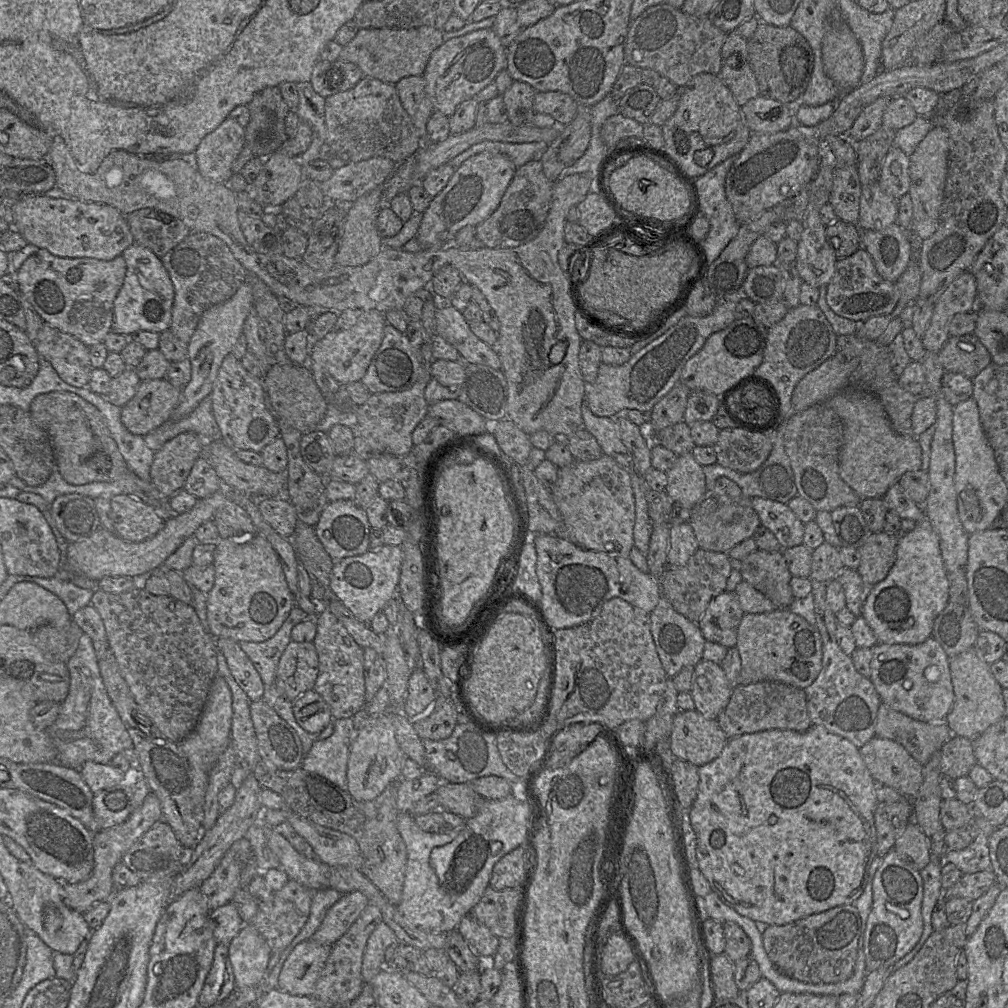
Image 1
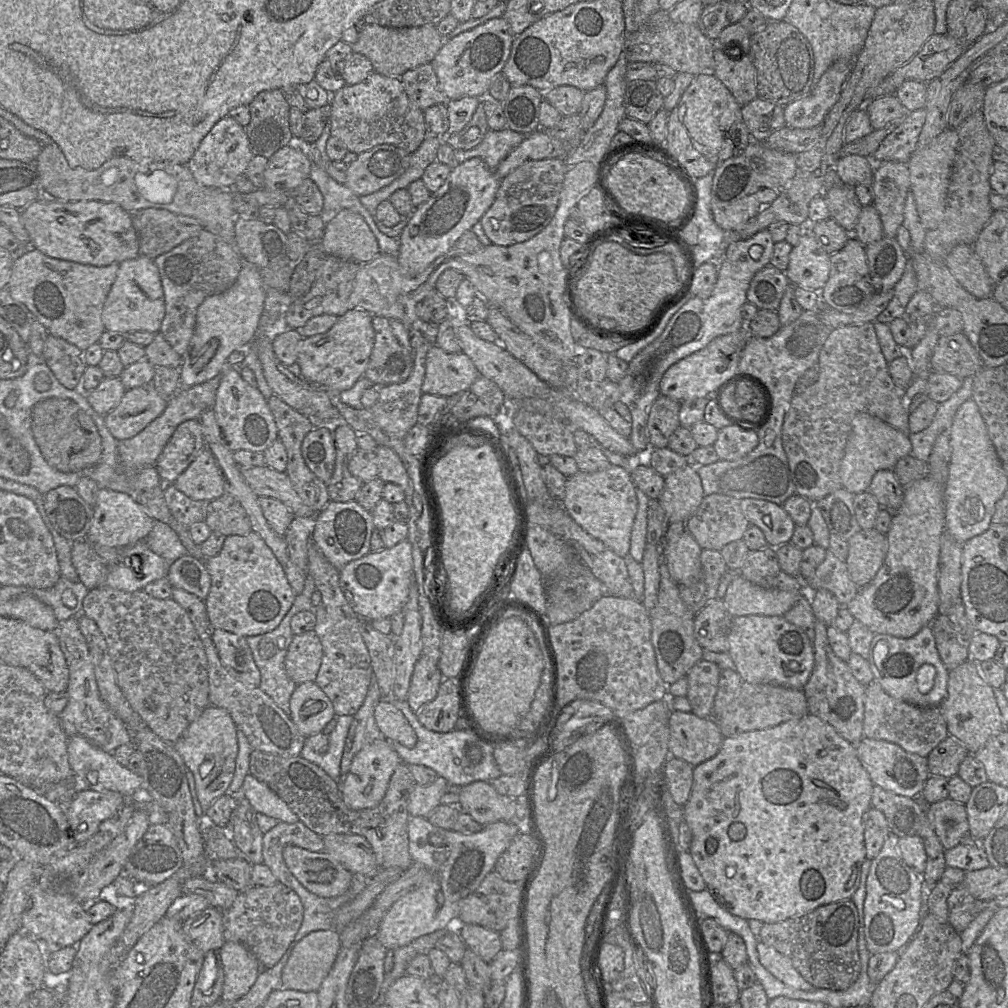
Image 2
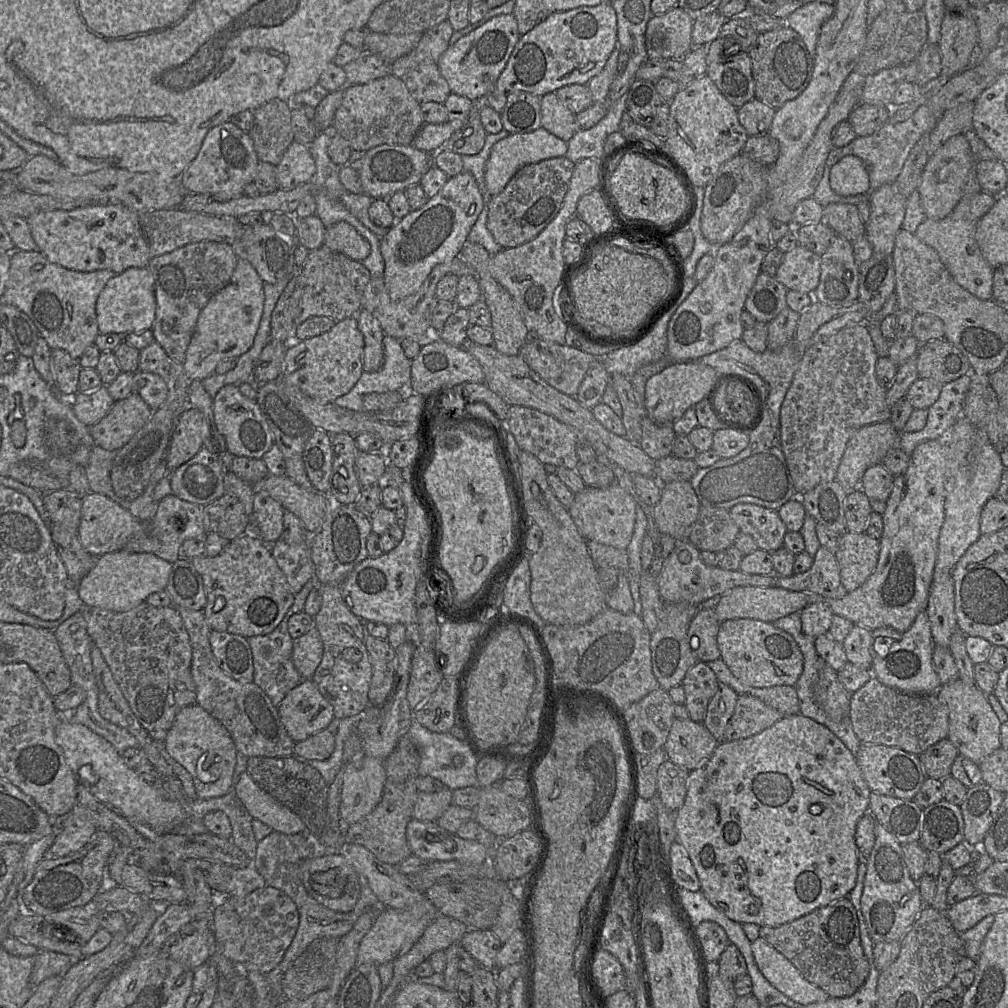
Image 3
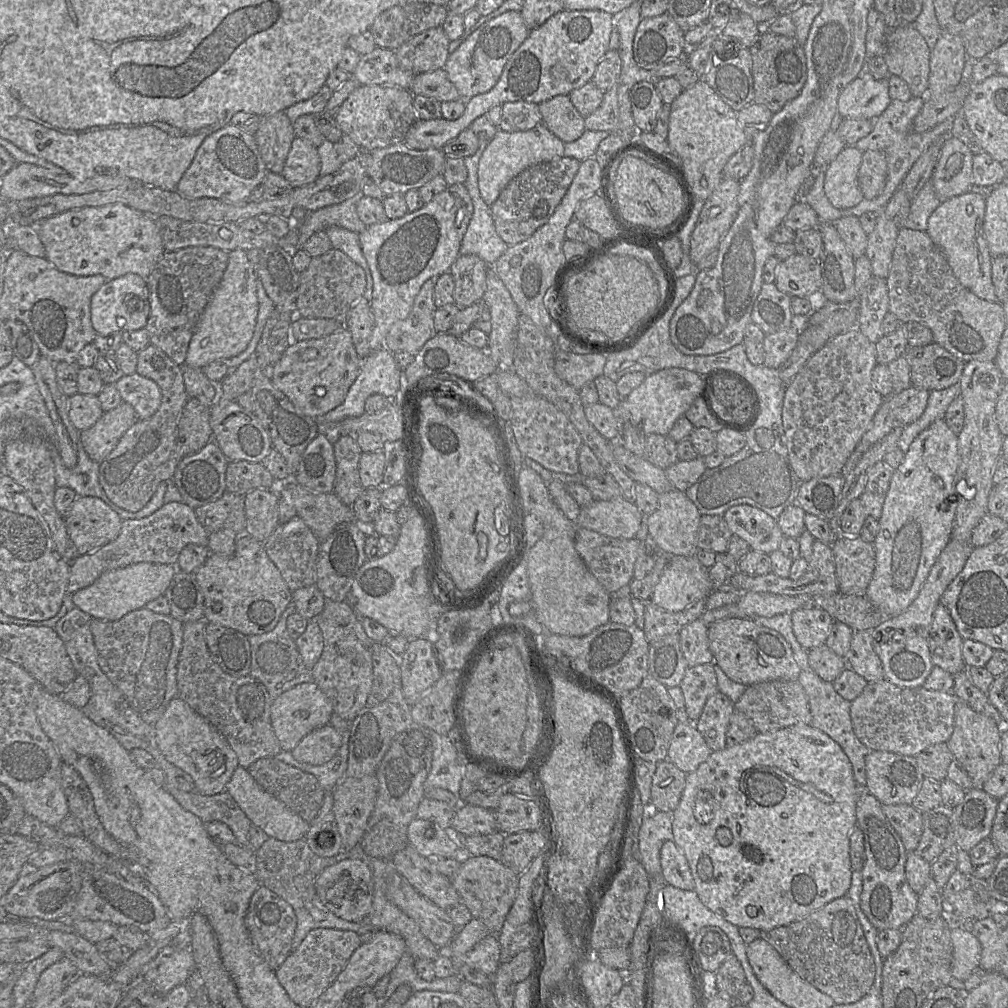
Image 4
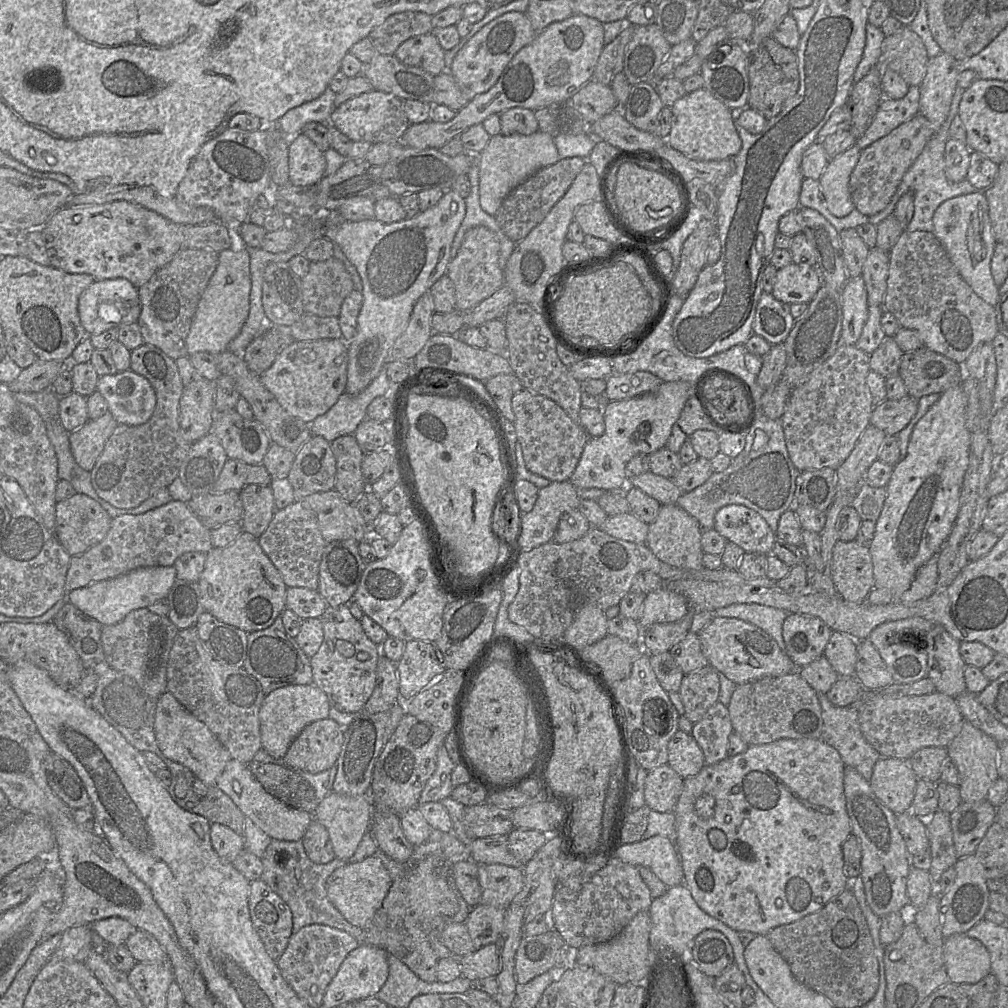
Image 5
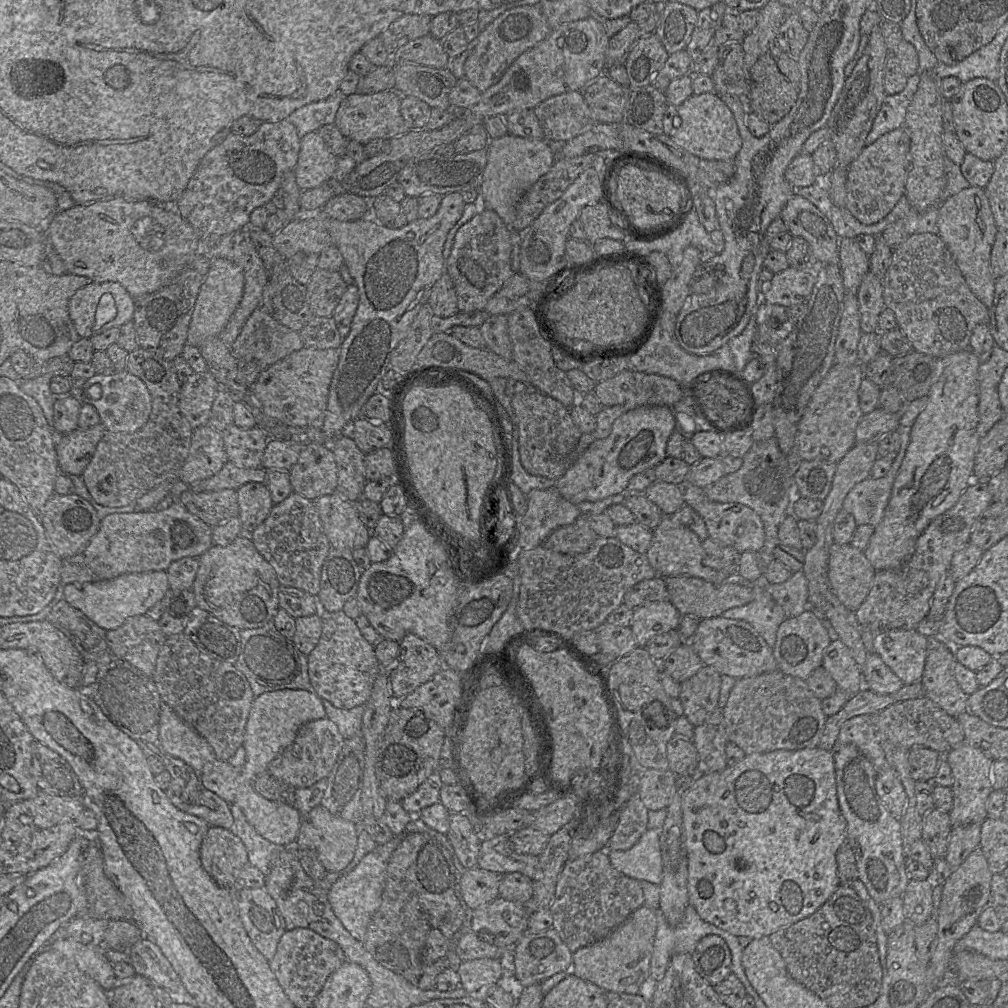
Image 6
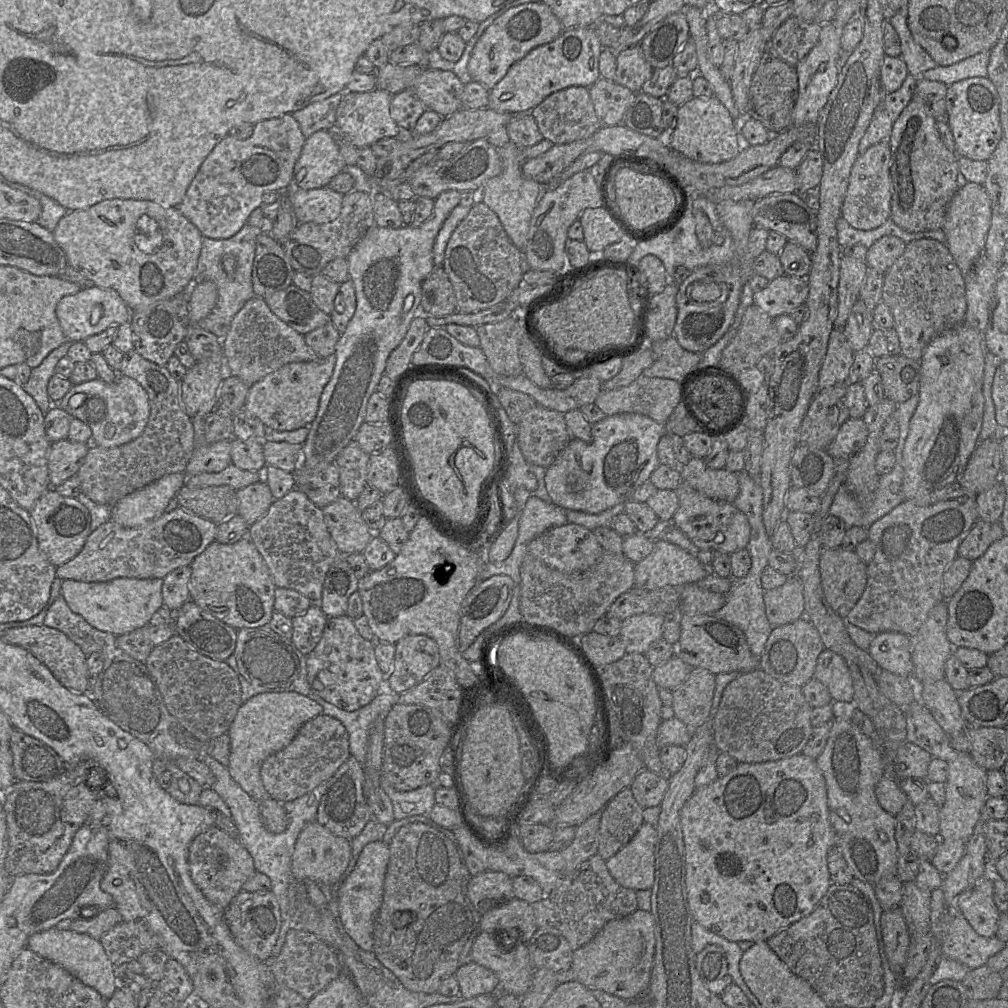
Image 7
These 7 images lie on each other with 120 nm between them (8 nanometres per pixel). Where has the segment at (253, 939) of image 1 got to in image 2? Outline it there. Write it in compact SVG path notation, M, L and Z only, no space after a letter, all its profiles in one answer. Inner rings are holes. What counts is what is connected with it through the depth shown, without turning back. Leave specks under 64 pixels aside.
M226 941L220 948L224 983L220 999L234 1003L255 983L262 966L254 954L239 942Z

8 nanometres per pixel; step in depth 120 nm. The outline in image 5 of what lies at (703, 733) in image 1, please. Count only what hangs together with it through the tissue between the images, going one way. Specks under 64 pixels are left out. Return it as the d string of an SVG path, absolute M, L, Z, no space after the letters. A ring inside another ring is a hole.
M678 730L668 743L667 764L683 779L695 776L706 765L704 755L692 736Z

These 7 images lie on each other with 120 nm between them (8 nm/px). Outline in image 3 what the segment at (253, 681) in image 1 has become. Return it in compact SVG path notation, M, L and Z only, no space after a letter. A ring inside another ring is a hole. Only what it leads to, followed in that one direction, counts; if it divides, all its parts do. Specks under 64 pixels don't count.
M211 630L209 642L219 667L228 676L242 682L253 682L253 656L247 638Z

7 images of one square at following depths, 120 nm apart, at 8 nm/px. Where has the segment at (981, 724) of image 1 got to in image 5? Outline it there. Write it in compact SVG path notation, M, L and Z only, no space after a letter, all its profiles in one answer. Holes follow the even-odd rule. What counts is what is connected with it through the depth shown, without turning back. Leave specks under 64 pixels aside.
M964 721L958 735L948 744L948 757L958 770L960 796L962 802L976 802L987 799L987 793L998 776L998 748L992 737L970 722Z

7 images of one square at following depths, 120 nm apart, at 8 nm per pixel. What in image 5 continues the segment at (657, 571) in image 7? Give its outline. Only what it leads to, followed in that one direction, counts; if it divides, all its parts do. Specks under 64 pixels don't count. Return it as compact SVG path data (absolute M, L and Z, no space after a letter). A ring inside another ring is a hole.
M662 504L655 520L649 524L646 545L661 561L684 569L701 570L703 549L702 528L696 518L677 504Z

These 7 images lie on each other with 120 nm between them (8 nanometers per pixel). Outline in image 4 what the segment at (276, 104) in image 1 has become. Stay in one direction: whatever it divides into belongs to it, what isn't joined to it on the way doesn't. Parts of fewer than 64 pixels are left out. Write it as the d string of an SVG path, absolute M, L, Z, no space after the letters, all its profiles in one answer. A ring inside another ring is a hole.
M284 112L261 117L254 137L267 171L281 174L295 138L293 123Z

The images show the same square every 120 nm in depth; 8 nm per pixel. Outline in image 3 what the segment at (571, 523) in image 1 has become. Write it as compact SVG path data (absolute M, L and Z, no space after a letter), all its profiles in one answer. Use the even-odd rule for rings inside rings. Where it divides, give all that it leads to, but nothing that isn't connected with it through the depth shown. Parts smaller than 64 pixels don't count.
M615 481L605 488L585 487L574 493L569 508L580 534L586 540L593 540L618 549L627 549L636 520L636 502L633 497Z

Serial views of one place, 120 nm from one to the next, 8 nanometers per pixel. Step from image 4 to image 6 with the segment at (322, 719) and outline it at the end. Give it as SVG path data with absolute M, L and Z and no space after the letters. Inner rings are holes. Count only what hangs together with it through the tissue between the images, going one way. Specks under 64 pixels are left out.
M284 689L263 693L254 698L246 722L242 747L245 749L246 759L241 770L253 781L260 773L267 770L270 762L280 755L296 737L299 728L310 721L326 718L326 711L322 699L313 692L302 689Z

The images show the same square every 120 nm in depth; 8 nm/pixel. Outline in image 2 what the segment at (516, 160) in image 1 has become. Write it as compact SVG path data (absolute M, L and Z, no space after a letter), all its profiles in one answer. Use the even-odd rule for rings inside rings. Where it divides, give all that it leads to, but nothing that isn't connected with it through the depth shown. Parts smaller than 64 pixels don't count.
M508 128L500 131L488 130L480 144L470 150L455 150L455 158L459 164L478 157L482 159L487 167L494 171L499 163L520 143L526 135L514 132Z

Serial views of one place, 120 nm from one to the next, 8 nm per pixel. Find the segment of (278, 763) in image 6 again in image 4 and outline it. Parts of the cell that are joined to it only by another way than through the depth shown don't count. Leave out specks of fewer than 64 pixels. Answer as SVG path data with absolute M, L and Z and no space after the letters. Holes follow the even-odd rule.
M330 724L312 730L291 750L299 762L318 766L331 760L342 743L342 737Z

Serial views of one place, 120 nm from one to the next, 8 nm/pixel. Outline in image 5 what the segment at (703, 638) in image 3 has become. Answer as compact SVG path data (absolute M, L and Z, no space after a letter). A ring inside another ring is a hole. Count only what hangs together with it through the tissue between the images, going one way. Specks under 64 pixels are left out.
M690 631L673 645L669 652L684 675L709 664L702 653L698 634Z

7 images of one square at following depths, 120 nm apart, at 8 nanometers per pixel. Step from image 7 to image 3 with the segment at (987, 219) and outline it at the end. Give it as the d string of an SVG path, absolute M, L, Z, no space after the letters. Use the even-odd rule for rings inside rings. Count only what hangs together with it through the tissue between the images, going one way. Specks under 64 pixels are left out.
M988 192L963 196L954 210L941 220L925 219L918 227L916 236L933 248L954 280L975 297L993 298L994 268L983 257L975 240L978 220L992 208L993 199Z

